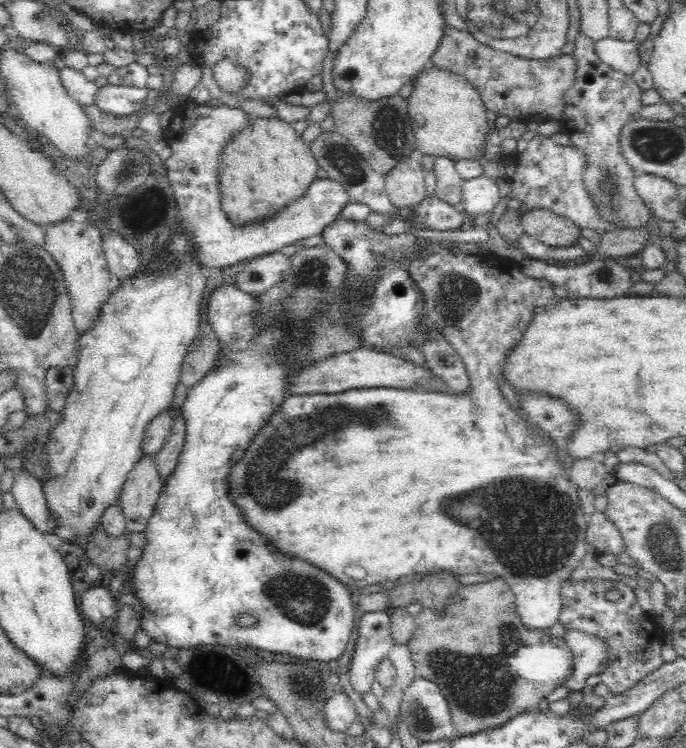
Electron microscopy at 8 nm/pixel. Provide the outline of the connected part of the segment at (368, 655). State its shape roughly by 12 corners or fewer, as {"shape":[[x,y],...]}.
{"shape":[[389,611],[360,618],[350,683],[370,693],[393,646]]}

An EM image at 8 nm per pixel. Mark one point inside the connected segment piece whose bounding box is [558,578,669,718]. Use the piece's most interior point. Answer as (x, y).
(632, 638)

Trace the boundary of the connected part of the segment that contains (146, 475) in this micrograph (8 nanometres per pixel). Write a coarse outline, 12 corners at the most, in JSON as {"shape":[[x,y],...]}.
{"shape":[[153,458],[129,472],[119,496],[128,532],[145,532],[163,484]]}

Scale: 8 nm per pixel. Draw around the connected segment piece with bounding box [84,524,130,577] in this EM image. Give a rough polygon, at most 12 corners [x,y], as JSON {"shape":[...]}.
{"shape":[[100,524],[84,545],[111,577],[128,561],[129,536],[108,539]]}

